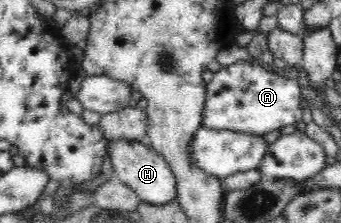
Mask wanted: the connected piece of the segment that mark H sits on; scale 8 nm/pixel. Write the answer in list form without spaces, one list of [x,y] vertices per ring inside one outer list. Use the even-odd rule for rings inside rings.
[[[116,139],[109,142],[107,155],[118,180],[130,187],[141,202],[151,206],[168,206],[177,200],[178,196],[175,173],[161,155],[150,150],[144,143],[146,140],[128,142],[126,139]]]

